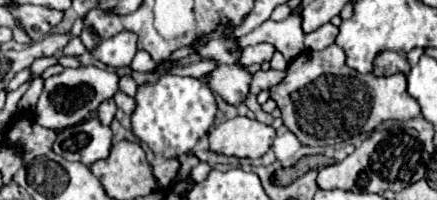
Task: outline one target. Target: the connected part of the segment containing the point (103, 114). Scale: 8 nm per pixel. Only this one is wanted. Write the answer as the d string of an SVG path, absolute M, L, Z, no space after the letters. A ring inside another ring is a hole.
M106 100L106 102L102 102L100 104L100 108L98 108L98 120L104 124L104 126L110 126L110 122L114 120L114 116L116 116L116 102L114 100Z

